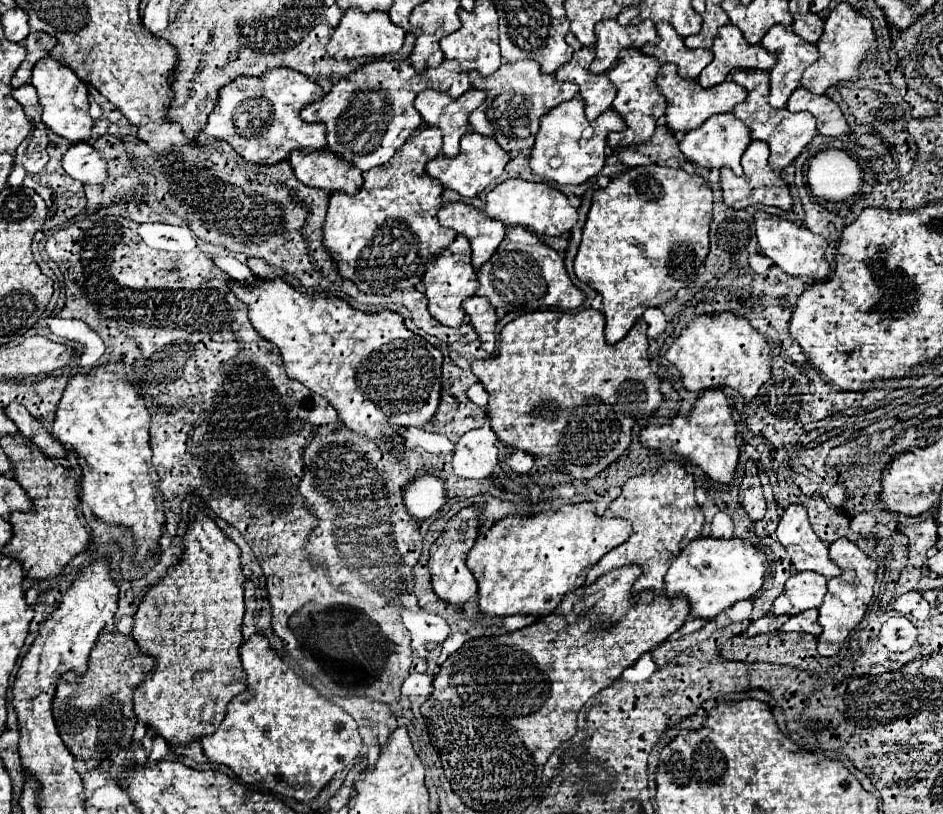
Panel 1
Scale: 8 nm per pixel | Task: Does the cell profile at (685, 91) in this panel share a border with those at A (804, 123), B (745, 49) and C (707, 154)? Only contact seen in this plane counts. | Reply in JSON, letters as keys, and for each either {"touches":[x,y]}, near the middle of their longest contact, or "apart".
{"A":{"touches":[740,85]},"B":{"touches":[709,87]},"C":{"touches":[707,119]}}

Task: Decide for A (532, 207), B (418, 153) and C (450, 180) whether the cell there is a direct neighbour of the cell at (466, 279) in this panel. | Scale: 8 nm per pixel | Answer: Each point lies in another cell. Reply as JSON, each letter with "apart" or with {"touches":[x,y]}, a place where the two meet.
{"A":"apart","B":{"touches":[435,255]},"C":"apart"}

